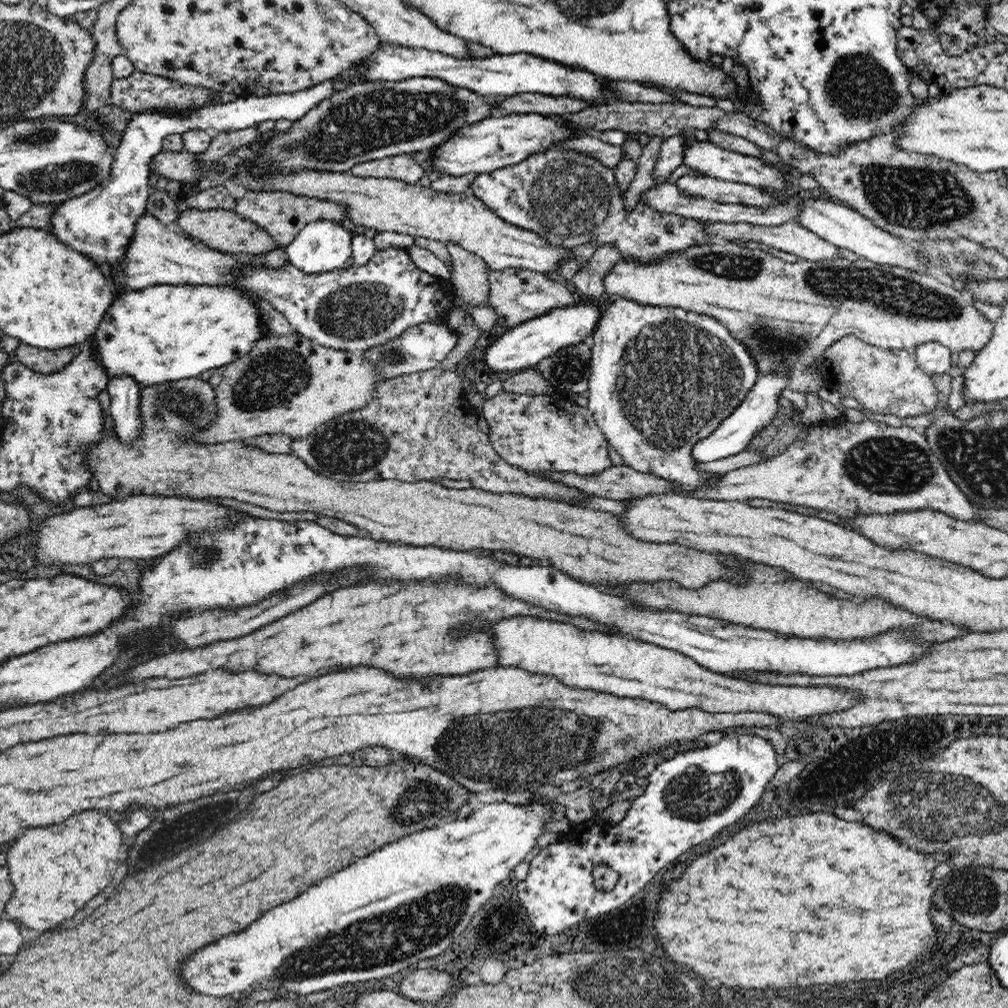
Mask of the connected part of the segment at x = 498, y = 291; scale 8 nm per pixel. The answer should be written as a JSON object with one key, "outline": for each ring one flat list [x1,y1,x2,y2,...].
{"outline":[[525,269,488,270,488,272,490,281,488,305,495,309,496,322,502,326,515,327,530,319,548,314,551,310,566,308,579,301,577,294,566,288,565,281,549,274]]}

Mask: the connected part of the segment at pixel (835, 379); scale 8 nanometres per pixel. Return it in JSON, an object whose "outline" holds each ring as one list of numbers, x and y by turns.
{"outline":[[856,335,845,336,829,346,818,369,824,387,854,398,874,414,895,414,902,419,928,415,943,398,930,375,918,366,914,352,872,346]]}

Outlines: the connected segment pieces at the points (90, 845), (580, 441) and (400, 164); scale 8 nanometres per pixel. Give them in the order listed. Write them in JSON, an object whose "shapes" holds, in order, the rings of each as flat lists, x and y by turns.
{"shapes":[[[90,810,82,814,70,816,62,824,47,827,30,827,22,834,6,852,9,879,14,886,14,894,6,903,5,913,19,928,22,924,30,930,44,933,54,931,63,925,65,920,71,919,76,910,82,908,88,900,94,898,105,889,116,868,127,858,128,843,118,830,117,823,112,822,104,811]],[[499,391,484,402,482,412,494,450,513,467,526,472,562,471,597,475,612,466,609,444,592,413,581,405,546,394,512,394]],[[410,154,364,162,354,166,350,172,358,177,391,178,407,183,418,183,425,175,424,168]]]}

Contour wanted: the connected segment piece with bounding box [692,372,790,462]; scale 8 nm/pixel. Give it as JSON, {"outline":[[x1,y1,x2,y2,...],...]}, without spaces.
{"outline":[[762,373,760,379,755,382,755,385,750,389,750,392,741,400,741,404,735,412,730,413,720,422,720,426,716,426,716,430,708,438,696,442,692,446,692,455,698,462,712,462,712,460,720,460,720,458,728,458,734,456,746,449,750,444,752,436,756,436,760,430,764,430,772,424,774,416,778,414,781,406,778,400,782,398,782,390,789,388,790,375,786,373]]}

